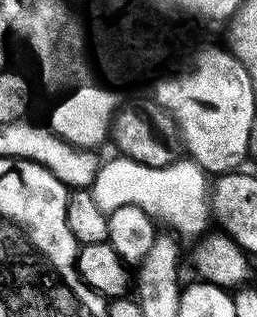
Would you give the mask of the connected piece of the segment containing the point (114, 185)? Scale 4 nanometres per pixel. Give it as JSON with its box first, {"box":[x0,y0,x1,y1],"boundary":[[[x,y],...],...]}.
{"box":[89,158,209,237],"boundary":[[[114,158],[100,166],[89,188],[93,201],[97,201],[102,211],[110,213],[119,207],[140,207],[152,220],[168,223],[172,227],[168,228],[179,237],[199,237],[208,230],[209,179],[198,163],[176,161],[167,167],[150,167],[132,159]]]}

